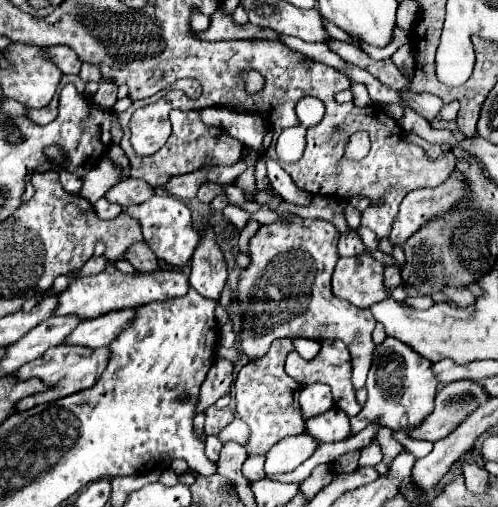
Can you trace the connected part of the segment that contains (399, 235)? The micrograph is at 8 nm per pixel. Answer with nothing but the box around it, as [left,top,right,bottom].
[389,172,467,244]

